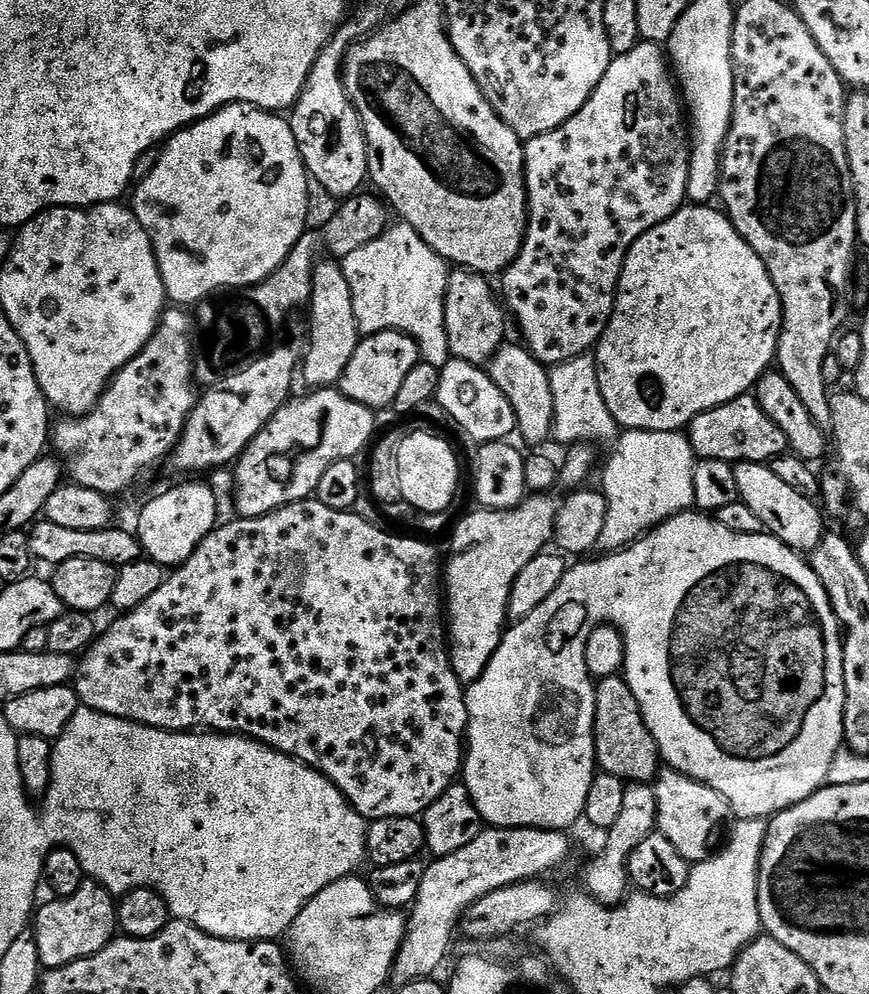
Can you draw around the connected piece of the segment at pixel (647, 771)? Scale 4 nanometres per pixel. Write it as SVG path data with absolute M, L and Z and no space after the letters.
M623 675L599 681L596 687L593 742L600 772L629 784L651 785L662 771L660 751L644 721L642 710Z

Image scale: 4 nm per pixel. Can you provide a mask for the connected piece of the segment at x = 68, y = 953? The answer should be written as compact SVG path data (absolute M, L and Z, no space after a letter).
M85 882L78 894L49 899L49 904L39 905L34 916L34 935L38 946L38 958L44 968L66 966L87 956L98 954L117 935L117 901L100 882Z

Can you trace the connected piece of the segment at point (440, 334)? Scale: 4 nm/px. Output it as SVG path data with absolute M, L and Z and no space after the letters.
M407 222L393 223L376 240L354 249L349 256L343 257L342 267L346 274L346 282L350 282L350 294L354 298L354 318L358 322L360 333L372 336L376 332L403 332L404 335L416 339L423 363L439 369L448 365L452 351L446 338L444 303L450 268Z

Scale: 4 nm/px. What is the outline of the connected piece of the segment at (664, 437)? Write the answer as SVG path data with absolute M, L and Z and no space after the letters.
M625 431L615 441L616 453L604 468L602 491L608 509L598 544L605 553L619 552L662 522L689 511L694 505L697 457L687 435L679 432Z

